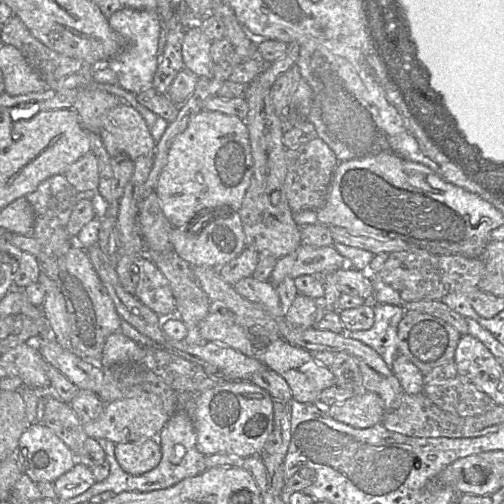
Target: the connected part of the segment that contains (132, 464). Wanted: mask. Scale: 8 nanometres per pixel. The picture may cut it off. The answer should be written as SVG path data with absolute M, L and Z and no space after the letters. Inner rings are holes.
M157 438L118 443L114 455L120 467L130 475L141 475L154 469L162 457Z

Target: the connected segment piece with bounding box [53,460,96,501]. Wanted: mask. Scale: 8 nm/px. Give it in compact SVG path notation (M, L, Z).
M76 460L75 466L53 484L57 500L66 501L84 493L95 482L91 469Z

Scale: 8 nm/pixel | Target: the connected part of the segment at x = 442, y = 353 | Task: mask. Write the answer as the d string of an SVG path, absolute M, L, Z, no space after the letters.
M407 311L398 325L398 350L425 376L434 368L454 361L460 333L440 318L417 311Z

